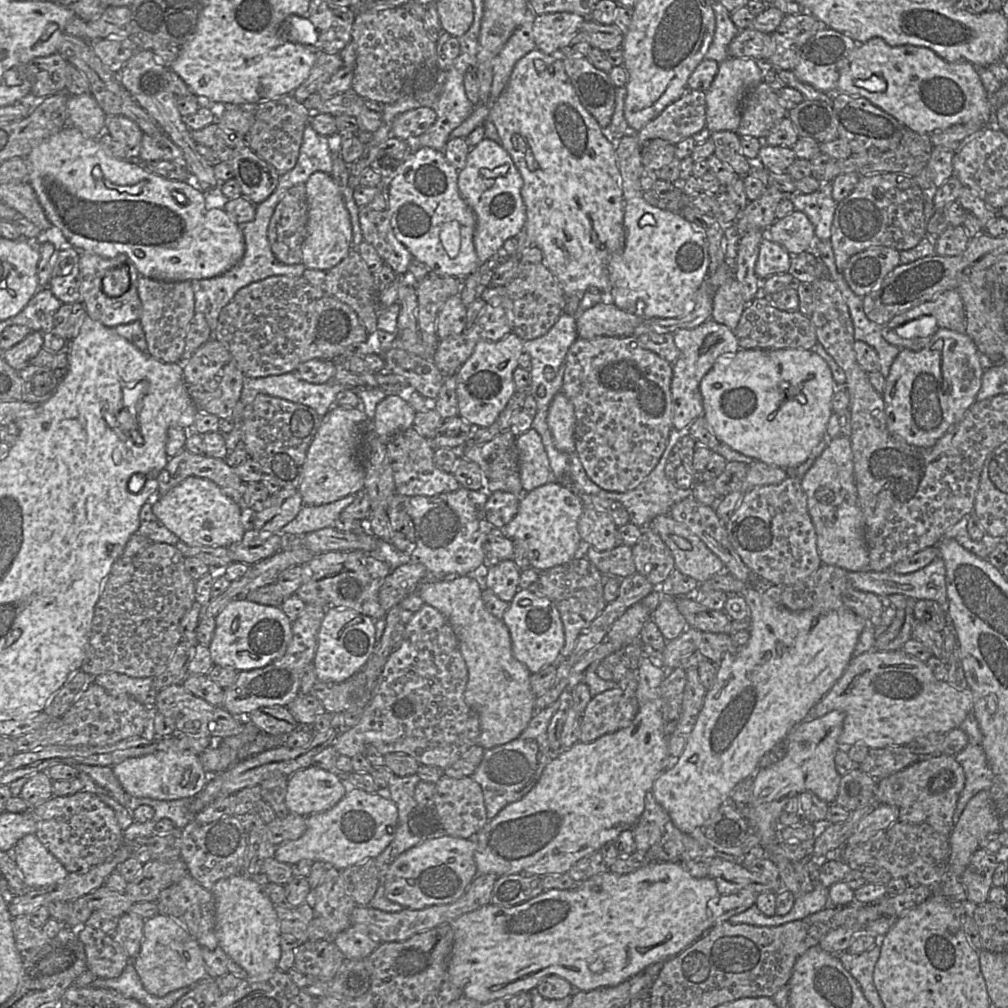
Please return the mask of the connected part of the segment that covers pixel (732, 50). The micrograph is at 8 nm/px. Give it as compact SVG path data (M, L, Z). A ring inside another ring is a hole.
M747 28L740 30L728 46L729 58L752 58L767 61L775 52L776 43L771 34Z

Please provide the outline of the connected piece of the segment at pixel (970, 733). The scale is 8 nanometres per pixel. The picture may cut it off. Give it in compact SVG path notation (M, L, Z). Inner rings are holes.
M973 709L959 728L966 733L968 743L954 756L964 771L965 784L953 813L953 826L959 820L967 802L978 792L989 790L994 781L994 774L982 747L983 736Z

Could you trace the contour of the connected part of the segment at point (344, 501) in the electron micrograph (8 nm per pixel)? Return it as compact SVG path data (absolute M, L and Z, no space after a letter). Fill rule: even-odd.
M348 495L340 500L323 505L304 505L297 516L285 525L279 533L284 537L302 536L323 528L331 528L341 512L355 499Z

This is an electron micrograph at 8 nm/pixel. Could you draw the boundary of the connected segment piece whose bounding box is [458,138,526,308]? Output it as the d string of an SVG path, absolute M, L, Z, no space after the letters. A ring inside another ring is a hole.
M484 138L468 153L465 167L458 173L458 189L461 198L472 209L476 217L473 236L479 267L461 281L459 296L468 308L476 299L476 288L480 284L479 268L493 255L498 255L504 242L524 229L526 207L521 195L523 178L511 156L499 143Z

